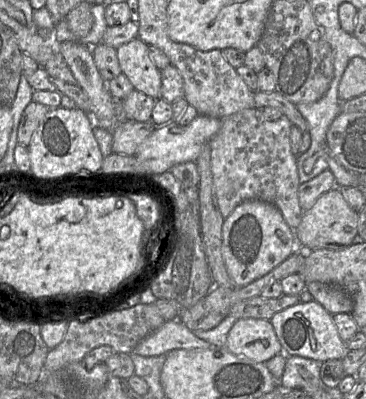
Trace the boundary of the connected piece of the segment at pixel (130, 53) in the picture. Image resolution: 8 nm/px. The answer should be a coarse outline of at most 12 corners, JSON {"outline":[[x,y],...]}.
{"outline":[[137,37],[116,53],[133,87],[161,99],[161,70]]}

